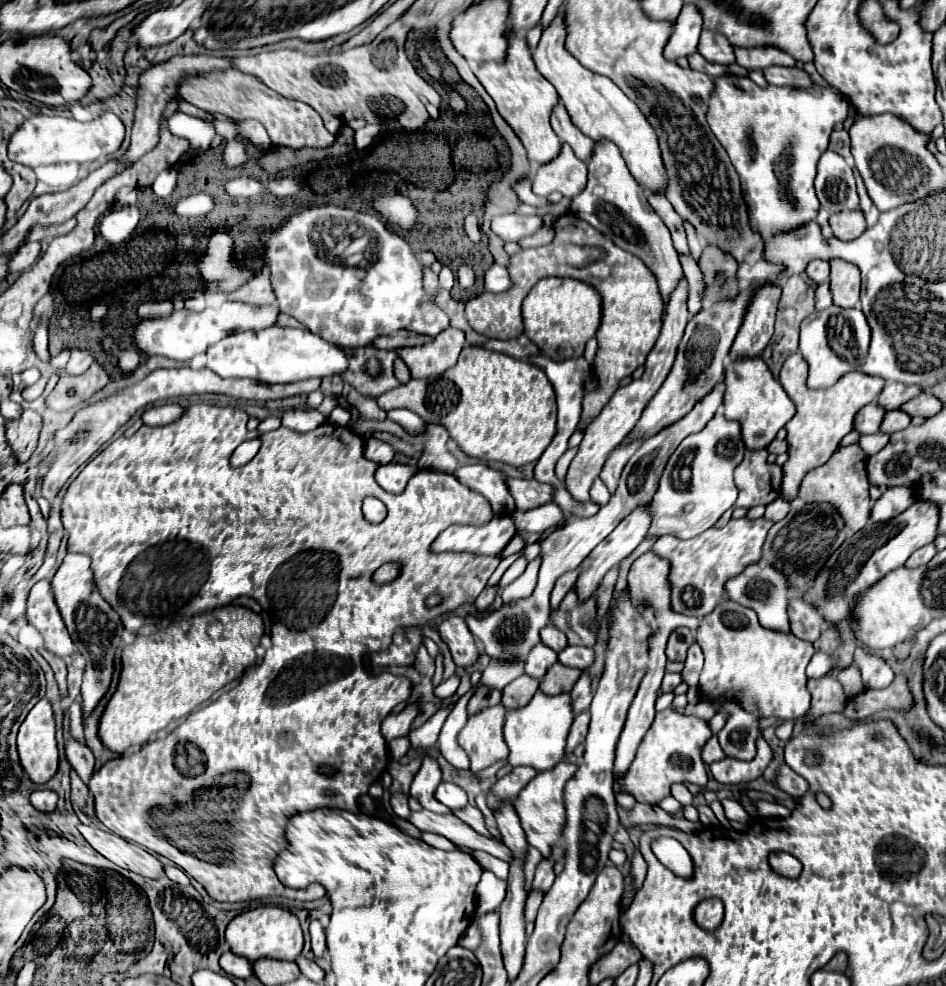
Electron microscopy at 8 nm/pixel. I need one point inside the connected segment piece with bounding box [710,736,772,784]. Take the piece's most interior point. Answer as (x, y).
(728, 771)

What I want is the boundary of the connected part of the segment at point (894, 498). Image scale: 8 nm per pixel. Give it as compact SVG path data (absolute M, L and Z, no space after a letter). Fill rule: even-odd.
M894 486L888 488L872 506L870 512L870 520L872 522L884 522L890 520L894 516L898 516L900 512L904 512L908 506L912 506L914 500L914 492L910 486Z

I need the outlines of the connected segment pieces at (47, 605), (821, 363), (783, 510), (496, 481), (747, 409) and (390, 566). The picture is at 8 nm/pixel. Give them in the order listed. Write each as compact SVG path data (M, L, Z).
M40 580L32 586L28 594L28 610L26 610L28 622L42 634L44 646L48 652L66 658L74 652L74 644L66 632L64 620L56 608L54 594L50 588L50 582Z
M830 306L814 316L806 318L800 326L800 354L808 362L808 386L828 388L842 374L850 370L860 370L870 344L870 328L866 316L860 308L838 308Z
M778 498L778 500L774 500L772 504L766 506L764 518L770 520L770 522L778 522L778 520L782 520L788 514L788 510L790 510L790 504L786 504L782 498Z
M472 464L472 466L460 466L454 476L466 484L466 488L474 488L476 492L482 492L486 500L490 500L492 508L500 514L510 514L510 492L504 484L504 474L498 470L492 470L484 464Z
M744 358L728 364L724 380L724 414L728 420L740 422L742 440L748 450L768 448L778 430L794 416L794 402L784 392L782 384L772 376L762 358Z
M388 562L388 564L382 564L382 566L374 572L372 580L374 580L376 584L388 584L388 582L396 580L398 576L400 576L400 564Z

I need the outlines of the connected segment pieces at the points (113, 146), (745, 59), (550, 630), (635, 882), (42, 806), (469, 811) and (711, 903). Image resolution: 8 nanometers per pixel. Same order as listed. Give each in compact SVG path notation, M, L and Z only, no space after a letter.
M104 114L92 120L88 126L78 126L74 118L62 116L32 116L14 132L8 144L8 158L28 168L38 168L46 164L88 164L104 156L114 154L124 140L124 124L114 114Z
M734 48L734 52L738 64L746 70L764 70L768 66L796 66L794 58L778 48Z
M548 624L546 628L542 628L540 640L542 640L542 644L546 644L548 648L554 648L554 652L560 652L560 650L566 646L566 636L562 636L562 632L560 632L558 628L550 626L550 624Z
M634 850L632 856L630 856L630 872L628 872L628 876L632 878L632 890L636 892L642 886L644 876L646 876L646 862L644 862L644 858L642 858L642 854L638 850Z
M34 790L30 794L30 804L38 810L44 810L44 812L54 810L56 802L58 802L58 794L54 790Z
M466 806L466 808L458 810L456 816L458 816L460 820L464 820L466 824L470 824L474 830L482 832L484 836L492 836L488 830L486 830L486 826L484 826L484 816L482 816L482 812L480 812L478 808L474 808L474 806Z
M704 900L696 914L694 914L694 920L698 920L698 924L702 924L702 928L706 930L716 930L716 924L722 922L722 902L720 900Z

